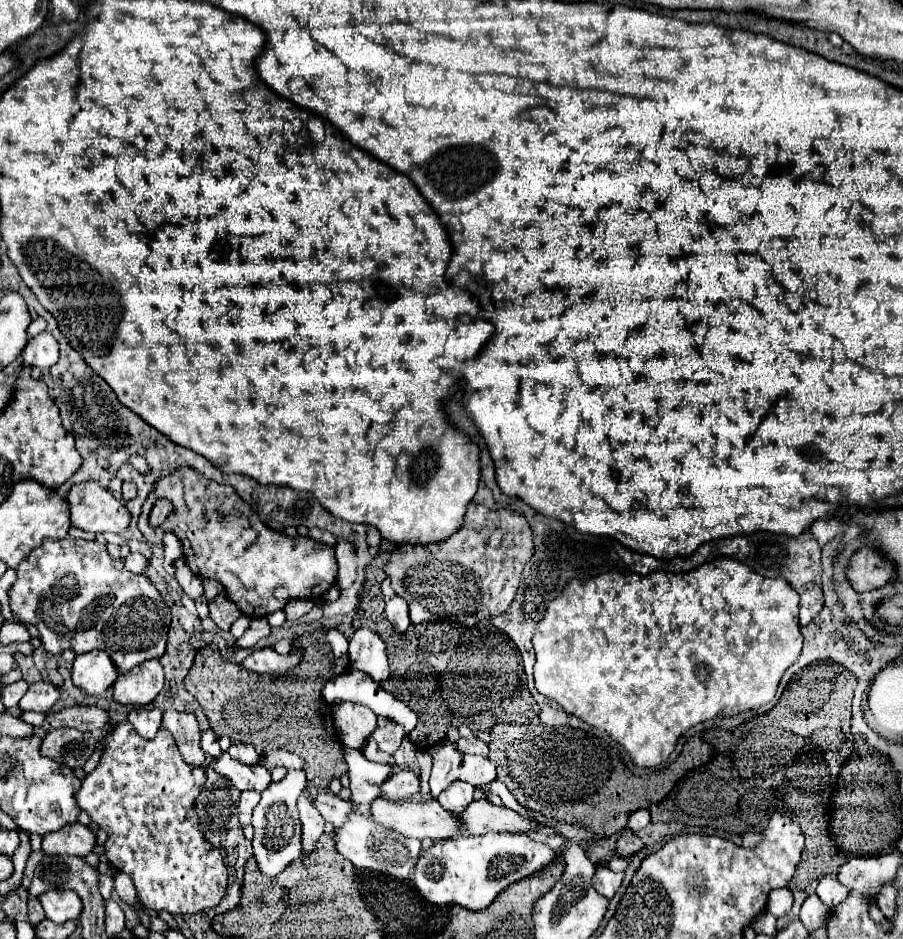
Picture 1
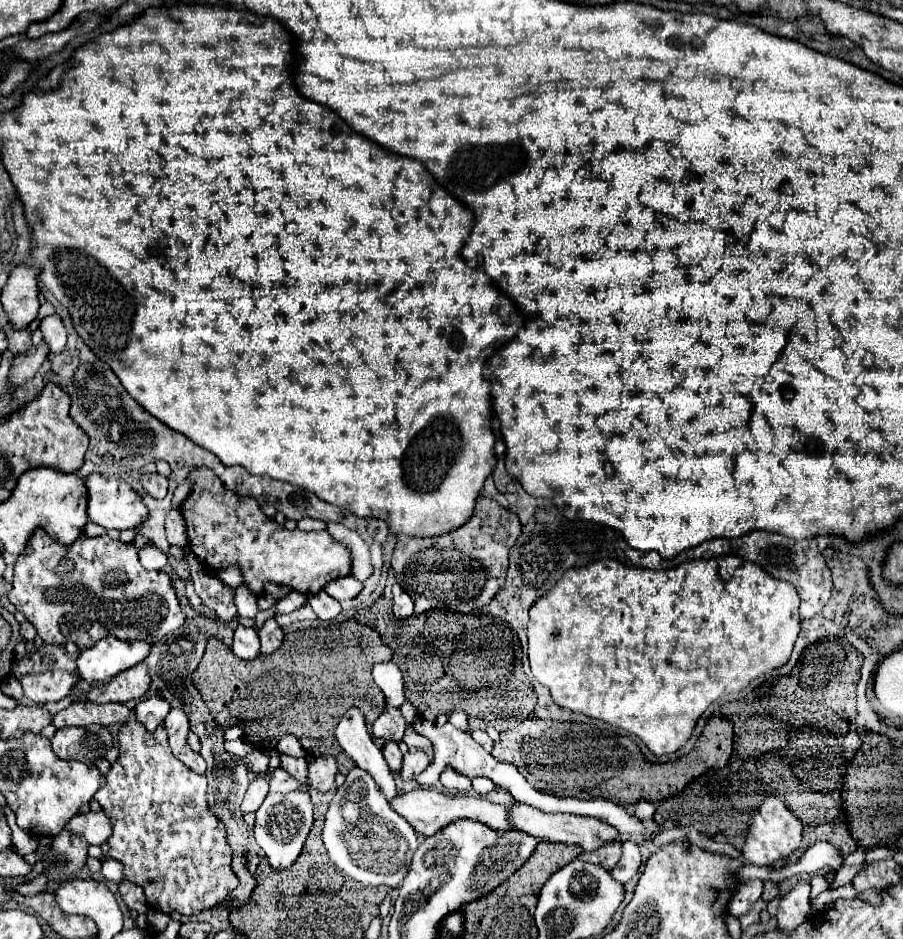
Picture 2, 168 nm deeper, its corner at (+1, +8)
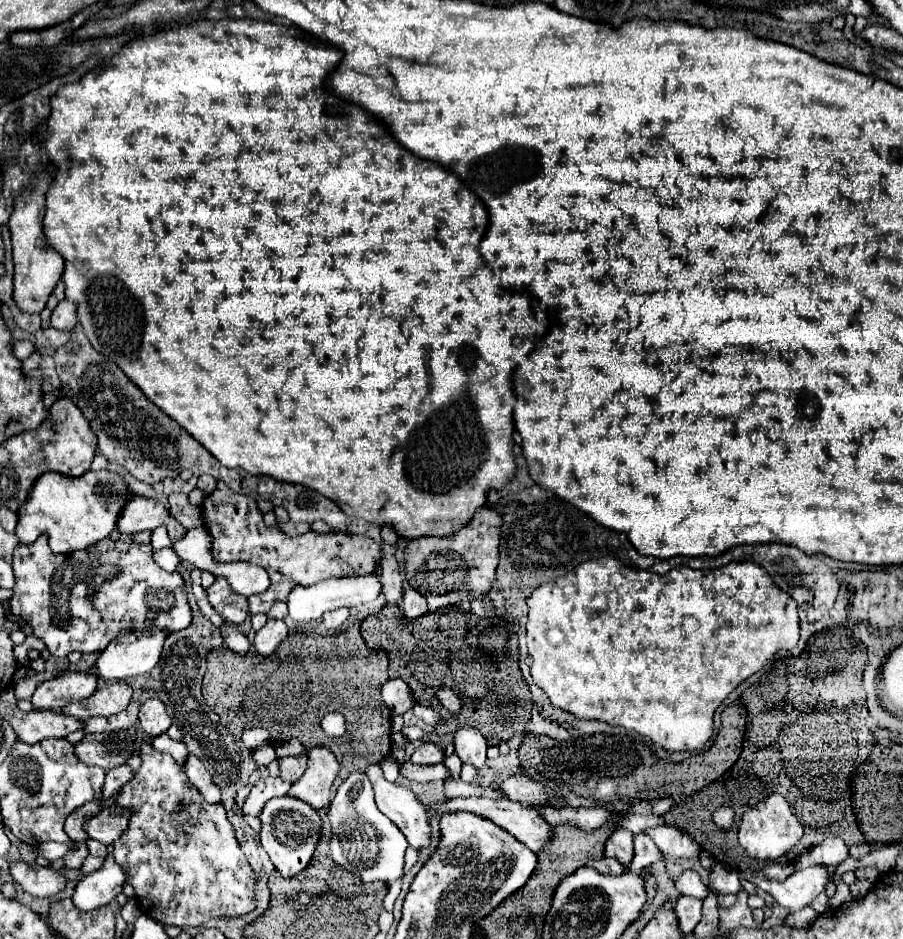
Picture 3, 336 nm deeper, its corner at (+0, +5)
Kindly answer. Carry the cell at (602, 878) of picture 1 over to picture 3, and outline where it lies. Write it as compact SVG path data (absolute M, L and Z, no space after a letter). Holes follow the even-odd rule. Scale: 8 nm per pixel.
M640 833L634 837L634 851L636 851L636 855L634 855L632 867L628 867L628 871L632 871L632 873L640 873L644 867L662 859L662 851L646 833Z

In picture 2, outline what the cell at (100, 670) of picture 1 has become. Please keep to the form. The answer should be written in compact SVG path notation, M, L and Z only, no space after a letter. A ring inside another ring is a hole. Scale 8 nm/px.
M105 636L93 648L87 648L79 654L77 672L87 684L97 686L145 660L149 648L151 646L143 642L129 644L117 640L115 636Z

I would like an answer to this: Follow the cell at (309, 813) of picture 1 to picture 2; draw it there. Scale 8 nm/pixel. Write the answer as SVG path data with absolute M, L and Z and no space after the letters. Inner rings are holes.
M281 756L281 766L301 784L307 786L309 772L307 772L307 760L305 758L291 758L291 756Z

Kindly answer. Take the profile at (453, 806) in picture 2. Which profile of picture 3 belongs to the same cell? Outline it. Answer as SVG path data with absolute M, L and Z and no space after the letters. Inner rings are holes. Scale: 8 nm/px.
M458 797L458 799L448 799L440 805L436 805L434 809L430 809L430 813L452 813L452 811L470 811L470 813L476 813L476 815L484 815L488 817L490 821L494 821L496 825L504 827L508 833L512 833L518 841L522 841L530 851L538 853L546 843L552 841L552 835L554 835L554 829L548 821L544 821L544 817L534 809L534 807L524 807L520 803L514 803L510 799L488 799L488 797Z

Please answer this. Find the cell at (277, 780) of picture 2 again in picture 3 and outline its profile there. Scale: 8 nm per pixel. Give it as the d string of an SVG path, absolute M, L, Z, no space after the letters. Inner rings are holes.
M314 747L308 753L308 769L300 781L292 785L288 795L298 797L314 809L326 809L330 805L330 787L338 775L338 761L326 747Z

